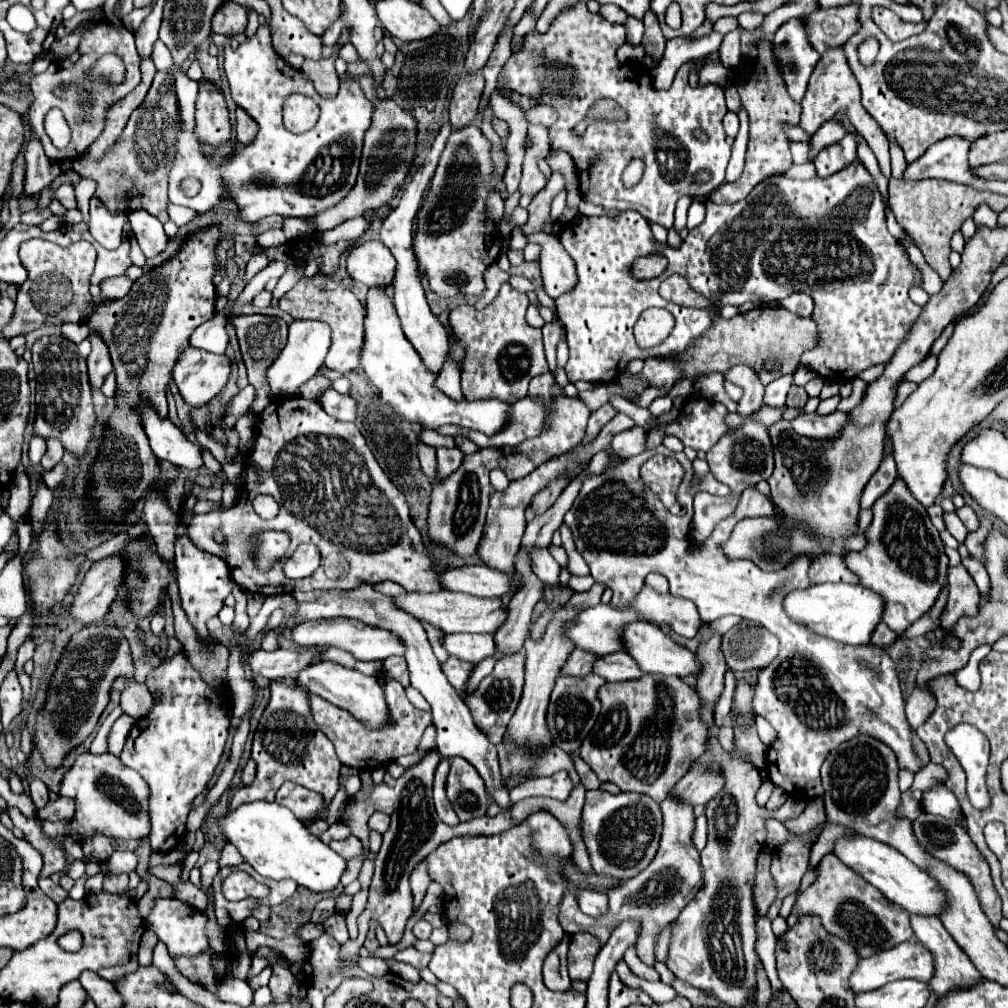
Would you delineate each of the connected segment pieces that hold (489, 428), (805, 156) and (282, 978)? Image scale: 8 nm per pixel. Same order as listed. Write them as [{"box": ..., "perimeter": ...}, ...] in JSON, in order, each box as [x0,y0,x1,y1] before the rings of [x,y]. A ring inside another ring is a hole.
[{"box":[360,288,508,434],"perimeter":[[[370,288],[366,296],[366,318],[364,318],[364,344],[360,350],[360,368],[366,372],[370,382],[378,388],[380,400],[390,404],[400,418],[418,424],[422,430],[436,430],[444,424],[460,424],[486,434],[498,432],[506,422],[508,404],[500,400],[482,402],[460,402],[454,404],[444,392],[436,388],[436,372],[424,368],[424,360],[400,328],[396,308],[386,294],[386,288]]]},{"box":[790,142,812,164],"perimeter":[[[790,142],[790,152],[792,152],[792,158],[794,158],[794,164],[808,162],[810,150],[812,150],[810,142]]]},{"box":[268,964,296,1004],"perimeter":[[[282,964],[272,966],[272,978],[270,978],[270,984],[268,984],[268,986],[270,986],[270,990],[272,990],[272,998],[274,998],[276,1004],[288,1000],[290,988],[292,988],[294,980],[296,980],[296,978],[292,976],[292,972],[290,972],[286,966],[282,966]]]}]

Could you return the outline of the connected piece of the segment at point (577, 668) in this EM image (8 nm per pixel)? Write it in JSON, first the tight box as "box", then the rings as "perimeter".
{"box":[560,650,594,676],"perimeter":[[[574,650],[570,656],[568,656],[568,660],[566,660],[566,664],[564,664],[564,668],[560,670],[560,674],[562,676],[586,676],[586,674],[590,674],[592,672],[592,662],[594,662],[594,654],[590,654],[590,652],[584,652],[584,650]]]}

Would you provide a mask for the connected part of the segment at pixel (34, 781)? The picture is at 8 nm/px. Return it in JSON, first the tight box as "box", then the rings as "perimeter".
{"box":[27,773,49,809],"perimeter":[[[29,773],[27,777],[30,786],[30,797],[34,805],[37,809],[44,808],[49,802],[48,789],[46,785],[31,773]]]}

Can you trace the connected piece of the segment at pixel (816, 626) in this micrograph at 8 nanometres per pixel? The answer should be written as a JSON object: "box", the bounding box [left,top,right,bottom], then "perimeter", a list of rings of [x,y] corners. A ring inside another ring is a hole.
{"box":[784,584,882,646],"perimeter":[[[816,584],[804,590],[794,590],[784,598],[784,610],[790,620],[804,624],[808,630],[818,632],[818,636],[828,636],[840,644],[860,646],[868,644],[872,630],[880,622],[882,598],[858,584]]]}

